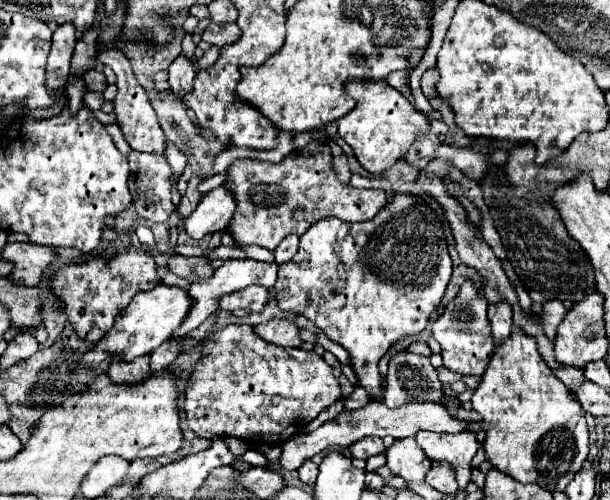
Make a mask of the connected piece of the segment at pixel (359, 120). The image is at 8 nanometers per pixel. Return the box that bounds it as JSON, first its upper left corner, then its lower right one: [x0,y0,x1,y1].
[337,80,431,174]

